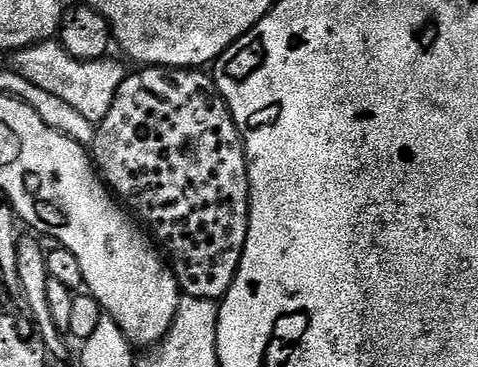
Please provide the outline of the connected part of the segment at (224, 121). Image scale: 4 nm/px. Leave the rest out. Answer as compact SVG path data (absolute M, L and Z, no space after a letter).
M142 67L137 71L131 72L116 91L112 111L97 122L92 160L115 198L143 226L149 229L150 225L149 232L168 258L179 290L187 297L218 301L232 287L248 235L250 180L246 148L209 72L165 67Z

